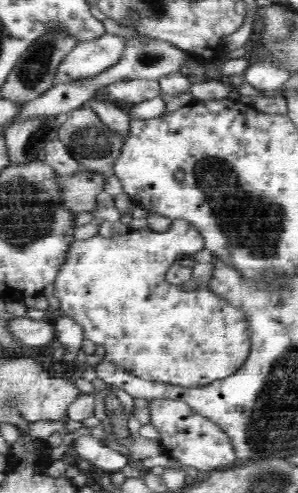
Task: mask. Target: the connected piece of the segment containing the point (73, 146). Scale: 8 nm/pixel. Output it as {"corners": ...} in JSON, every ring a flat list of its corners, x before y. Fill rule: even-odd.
{"corners":[[81,106,68,111,67,119,59,130,59,138,68,146,72,156,80,162,86,170,100,173,111,173,116,160,121,156,123,147,130,136,129,130,113,130,104,123,103,118,93,108]]}

